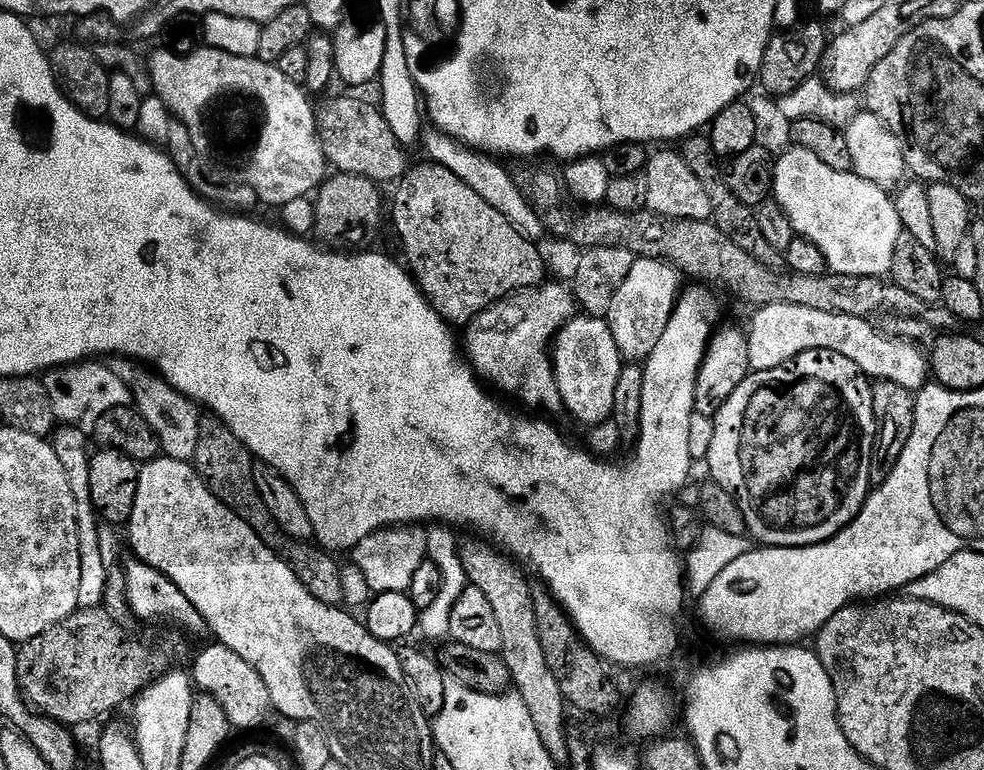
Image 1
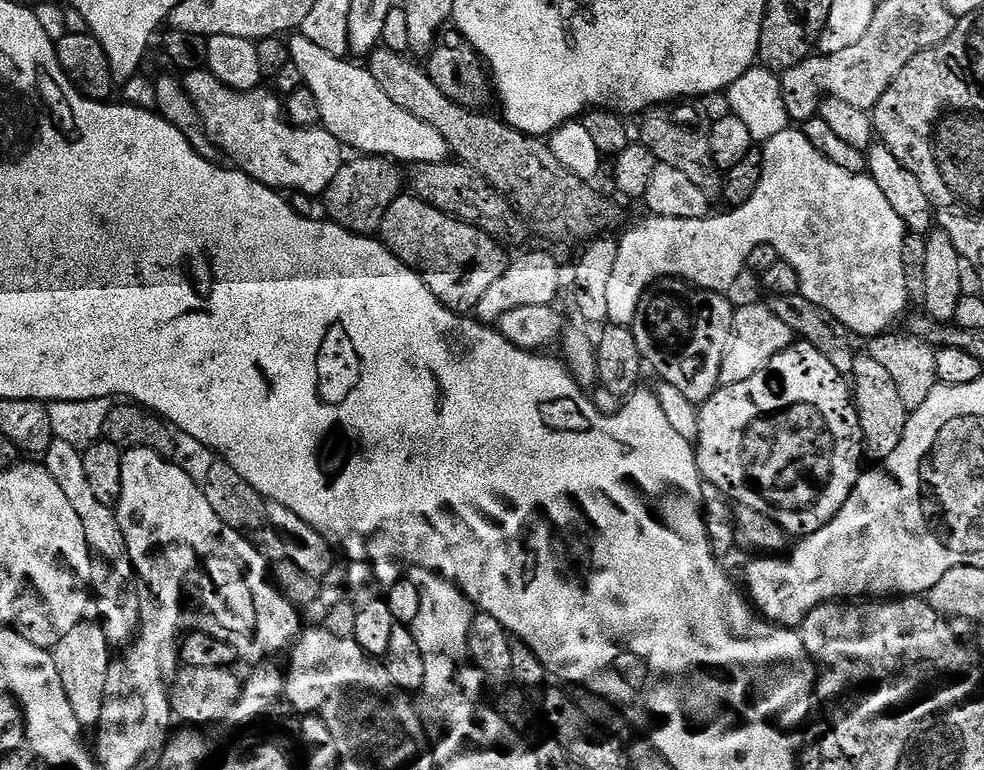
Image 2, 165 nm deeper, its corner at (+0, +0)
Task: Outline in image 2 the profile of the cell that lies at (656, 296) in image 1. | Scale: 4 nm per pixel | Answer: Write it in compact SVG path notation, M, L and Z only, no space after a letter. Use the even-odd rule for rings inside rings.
M792 126L782 130L782 134L774 134L774 138L763 141L762 151L762 182L758 182L758 190L754 190L754 198L750 198L750 202L724 210L728 212L721 216L709 214L703 220L649 215L648 220L634 225L624 237L619 237L618 262L614 262L614 274L610 278L608 320L613 325L631 325L644 291L657 280L679 278L697 288L727 293L728 288L735 286L736 279L746 272L750 250L763 244L773 244L780 259L794 266L804 298L828 310L834 319L844 323L857 337L881 336L895 325L892 323L900 315L903 317L909 311L910 293L904 269L906 229L902 218L894 212L894 206L890 206L886 194L878 190L871 176L842 170L842 166L823 156L802 130L796 129L795 132Z

